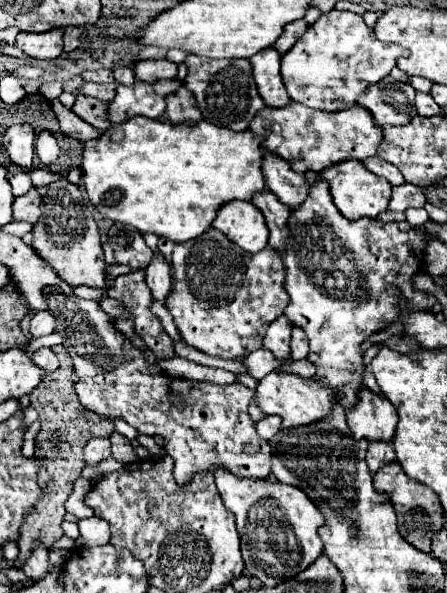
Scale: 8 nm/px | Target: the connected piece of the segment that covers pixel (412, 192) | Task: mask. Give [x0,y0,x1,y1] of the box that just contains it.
[389,184,425,210]

